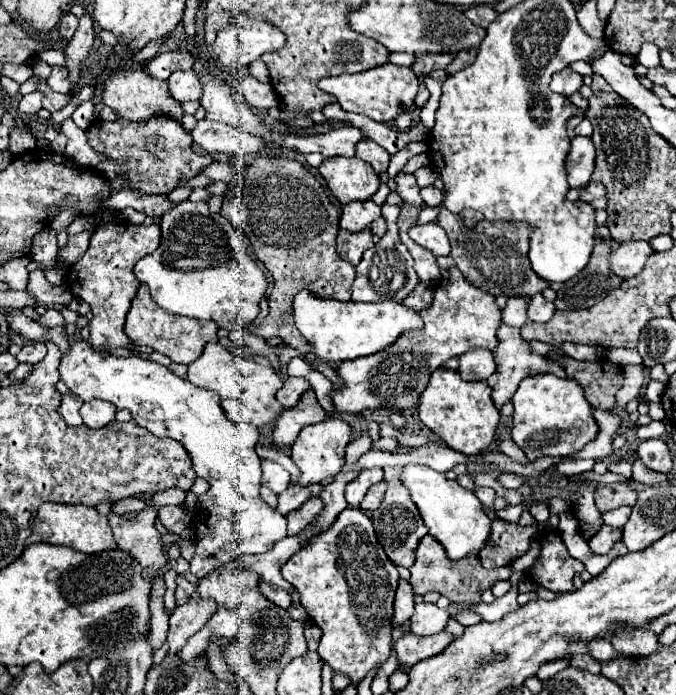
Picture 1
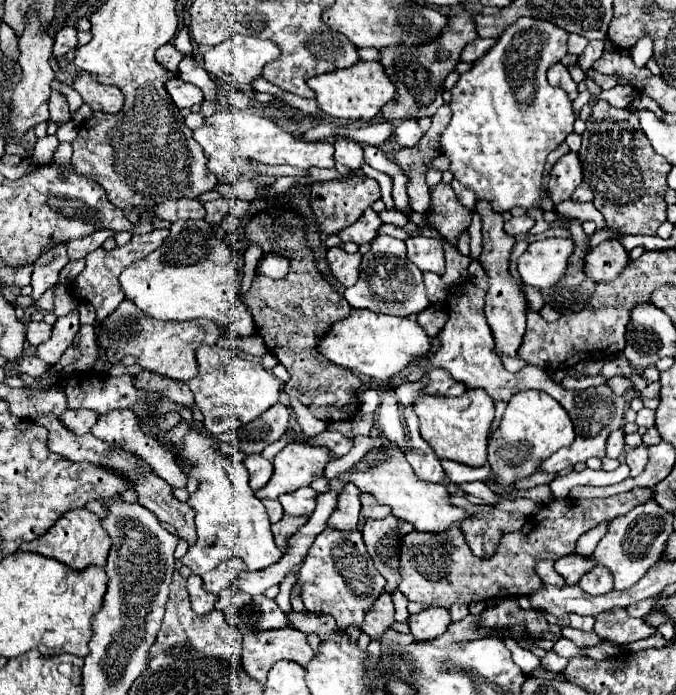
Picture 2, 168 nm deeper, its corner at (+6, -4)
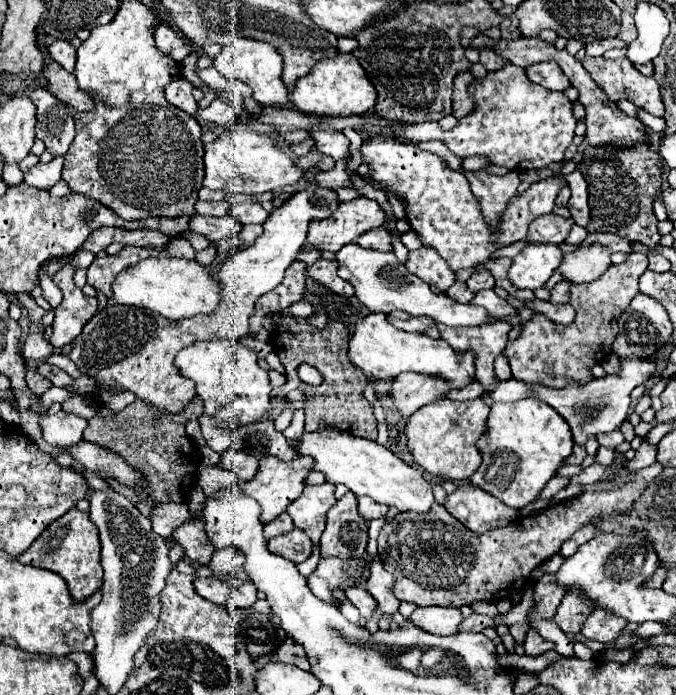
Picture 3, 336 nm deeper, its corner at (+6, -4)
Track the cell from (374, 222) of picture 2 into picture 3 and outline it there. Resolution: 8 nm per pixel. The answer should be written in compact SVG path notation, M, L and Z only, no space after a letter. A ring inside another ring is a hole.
M384 226L382 228L374 228L374 232L366 232L366 236L358 238L356 242L362 248L380 250L380 252L392 252L392 236Z

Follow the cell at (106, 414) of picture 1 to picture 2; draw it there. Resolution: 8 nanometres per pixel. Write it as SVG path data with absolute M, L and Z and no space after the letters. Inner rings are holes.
M68 410L60 416L60 420L78 436L90 432L90 428L96 424L100 414L96 410Z

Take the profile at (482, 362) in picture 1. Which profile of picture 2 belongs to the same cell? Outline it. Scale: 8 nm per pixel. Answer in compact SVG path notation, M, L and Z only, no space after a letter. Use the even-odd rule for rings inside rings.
M442 368L430 370L428 376L430 376L430 384L422 390L422 392L426 392L426 394L438 394L438 396L460 396L460 394L464 394L464 392L468 390L466 384L454 380L454 378L450 376L450 372L446 372L446 370L442 370Z

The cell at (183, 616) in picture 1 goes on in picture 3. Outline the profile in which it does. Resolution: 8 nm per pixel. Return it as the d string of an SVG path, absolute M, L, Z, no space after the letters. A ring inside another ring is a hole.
M196 578L194 586L196 586L196 592L202 598L206 598L206 600L210 600L214 604L228 606L232 590L226 588L226 584L222 580L218 580L218 578Z

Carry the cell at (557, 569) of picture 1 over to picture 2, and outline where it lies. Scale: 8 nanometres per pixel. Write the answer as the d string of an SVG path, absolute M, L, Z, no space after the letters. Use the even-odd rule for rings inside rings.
M634 488L630 492L610 498L594 498L582 502L578 502L576 498L552 500L544 504L536 516L530 516L520 532L504 536L498 552L492 558L476 558L468 548L460 528L450 528L450 532L444 532L442 536L410 532L408 536L404 536L400 548L402 582L398 590L410 602L442 608L448 608L450 604L482 602L488 598L534 594L544 584L534 570L540 560L556 562L558 558L572 554L578 538L590 528L604 520L614 520L616 516L626 514L634 506L646 502L650 496L650 488Z

